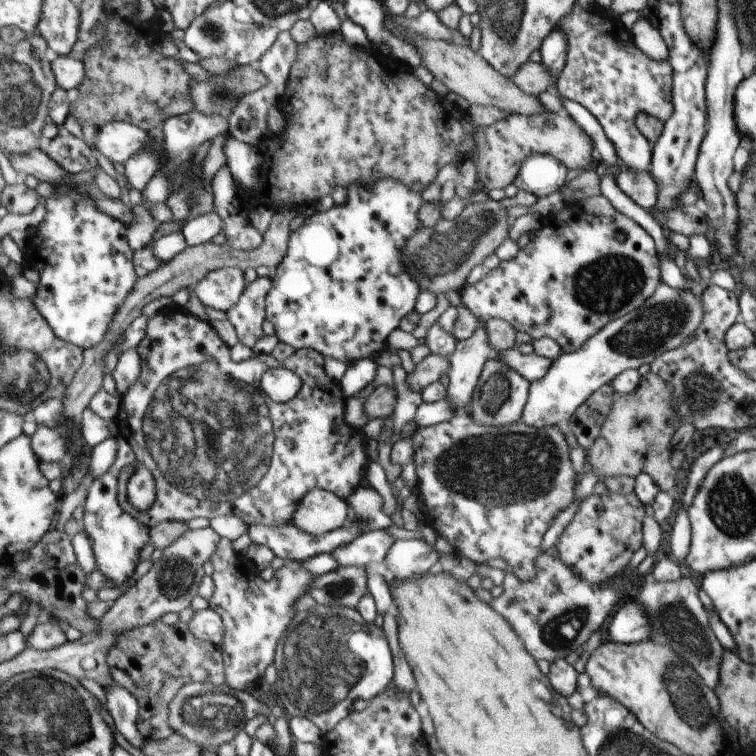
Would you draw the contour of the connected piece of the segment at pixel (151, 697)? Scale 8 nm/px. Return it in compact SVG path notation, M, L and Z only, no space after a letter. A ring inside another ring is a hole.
M159 620L124 632L119 636L117 644L111 648L107 656L107 664L109 664L111 677L115 678L115 682L125 687L137 701L136 725L145 741L163 740L175 734L168 723L168 704L184 684L197 682L220 685L225 684L226 679L224 655L218 646L194 637L188 625L181 620L175 624L164 624Z

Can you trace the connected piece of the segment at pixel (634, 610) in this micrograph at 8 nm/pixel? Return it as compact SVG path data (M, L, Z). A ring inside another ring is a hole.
M635 600L619 607L608 626L609 641L631 644L650 638L650 622Z

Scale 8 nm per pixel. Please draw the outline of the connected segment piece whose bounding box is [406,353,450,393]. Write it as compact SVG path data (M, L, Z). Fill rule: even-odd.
M430 353L415 365L411 374L406 374L406 381L412 391L419 393L428 384L438 381L443 374L447 375L449 370L449 358Z

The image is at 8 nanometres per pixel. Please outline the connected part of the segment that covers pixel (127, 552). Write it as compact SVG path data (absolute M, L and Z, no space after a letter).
M120 437L118 443L120 447L115 462L103 476L96 478L89 488L87 498L83 503L85 515L80 522L83 530L92 540L98 569L108 580L112 580L113 587L123 586L129 582L129 576L133 574L137 566L137 554L140 554L145 542L150 540L147 538L147 528L143 528L143 524L136 518L129 516L118 500L120 472L130 469L136 459L127 439Z

